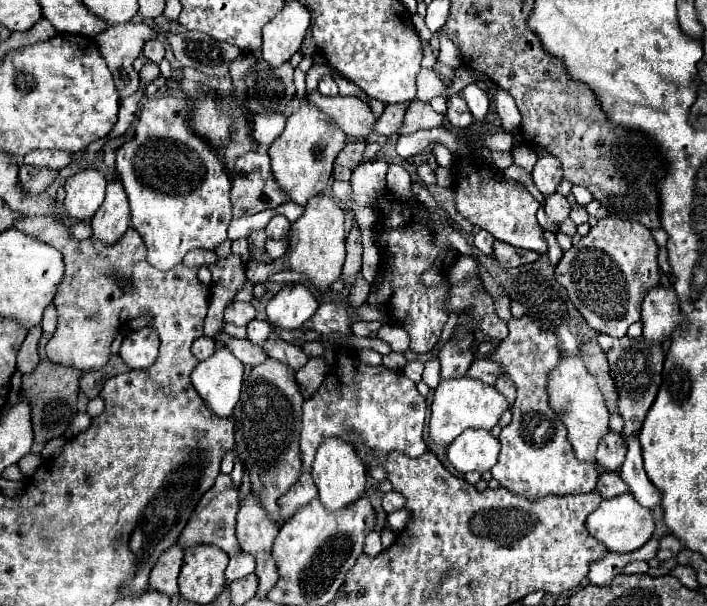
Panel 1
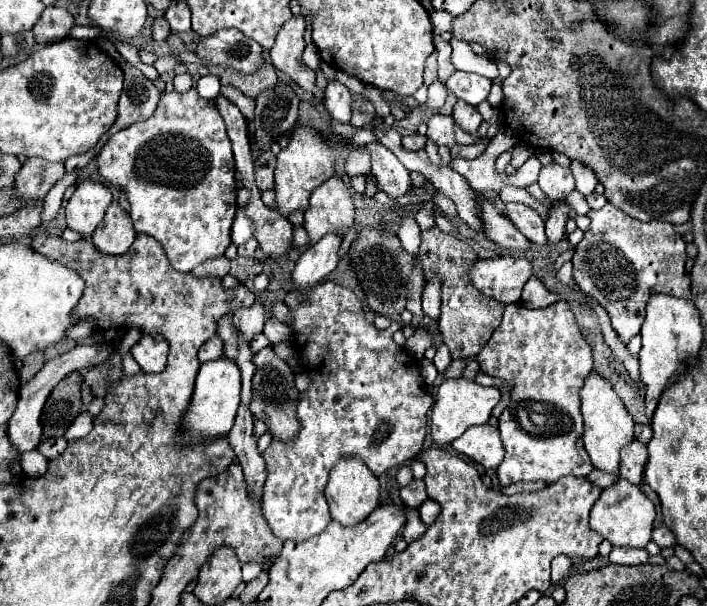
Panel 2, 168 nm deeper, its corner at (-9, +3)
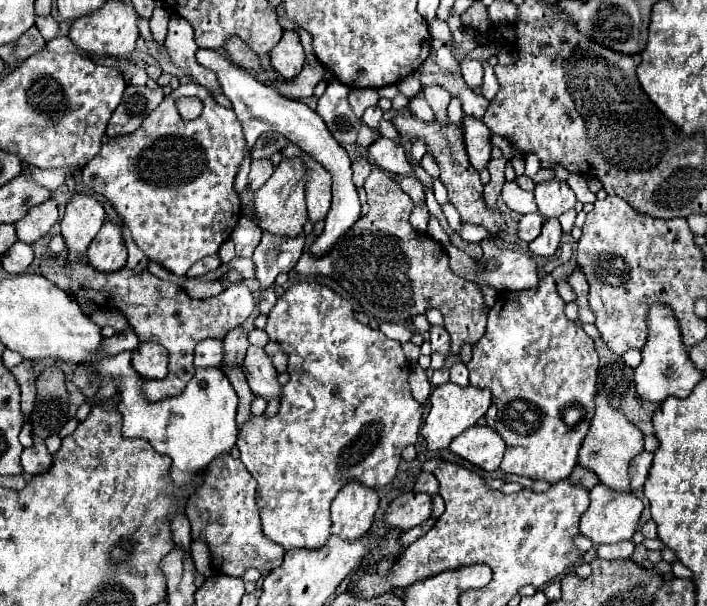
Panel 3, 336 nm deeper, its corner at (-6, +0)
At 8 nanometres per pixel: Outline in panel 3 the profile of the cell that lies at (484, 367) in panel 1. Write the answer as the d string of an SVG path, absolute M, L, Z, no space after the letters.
M458 362L450 368L450 382L460 384L460 386L468 386L468 368L466 368L466 364Z

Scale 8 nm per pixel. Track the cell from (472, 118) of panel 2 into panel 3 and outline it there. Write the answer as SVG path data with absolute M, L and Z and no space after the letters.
M464 116L464 142L466 142L466 150L470 156L472 166L480 172L486 168L486 164L490 162L490 130L484 126L482 120L478 118L470 118Z

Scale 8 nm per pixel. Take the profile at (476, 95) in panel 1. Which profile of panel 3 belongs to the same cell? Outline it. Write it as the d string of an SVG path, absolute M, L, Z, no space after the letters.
M464 60L462 64L462 76L464 76L464 82L472 88L472 90L478 90L480 84L482 84L482 62L480 60Z

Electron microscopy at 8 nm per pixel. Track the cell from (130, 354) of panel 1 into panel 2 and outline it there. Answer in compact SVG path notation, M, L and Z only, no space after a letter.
M143 335L131 349L131 355L145 373L159 373L165 369L169 343L163 339L163 335Z

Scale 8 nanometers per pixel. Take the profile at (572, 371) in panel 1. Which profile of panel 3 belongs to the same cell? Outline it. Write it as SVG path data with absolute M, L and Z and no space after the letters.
M596 396L596 414L592 418L590 430L582 442L578 464L592 470L602 484L618 492L630 492L628 466L636 454L644 450L644 434L624 416L620 410L612 408L606 400Z

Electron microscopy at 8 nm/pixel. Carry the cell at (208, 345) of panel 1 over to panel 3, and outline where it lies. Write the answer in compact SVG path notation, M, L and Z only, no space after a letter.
M202 340L194 352L194 366L208 368L222 364L222 342L220 340Z

